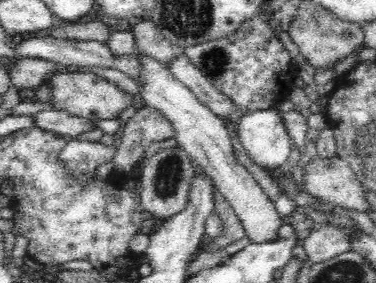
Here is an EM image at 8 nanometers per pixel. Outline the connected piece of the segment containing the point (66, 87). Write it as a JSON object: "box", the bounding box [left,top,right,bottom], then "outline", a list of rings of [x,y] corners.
{"box":[52,73,139,119],"outline":[[[60,73],[52,77],[52,105],[54,109],[84,119],[112,119],[118,117],[124,109],[139,104],[138,97],[132,97],[119,89],[114,83],[103,79],[96,73]]]}

